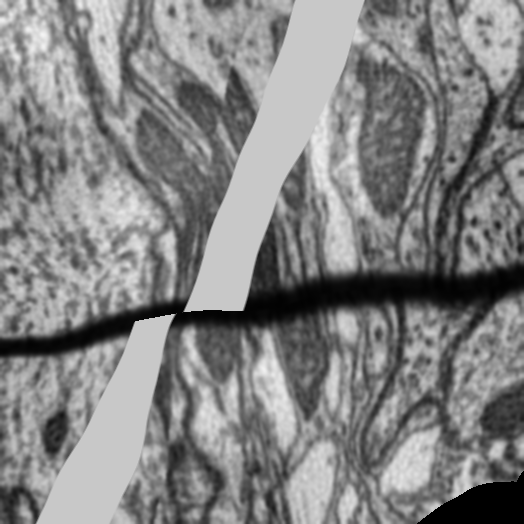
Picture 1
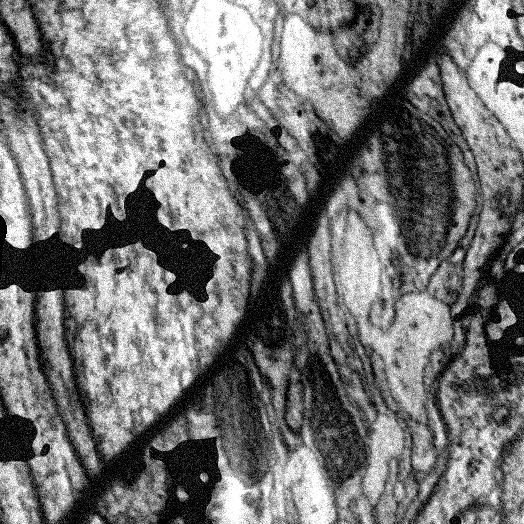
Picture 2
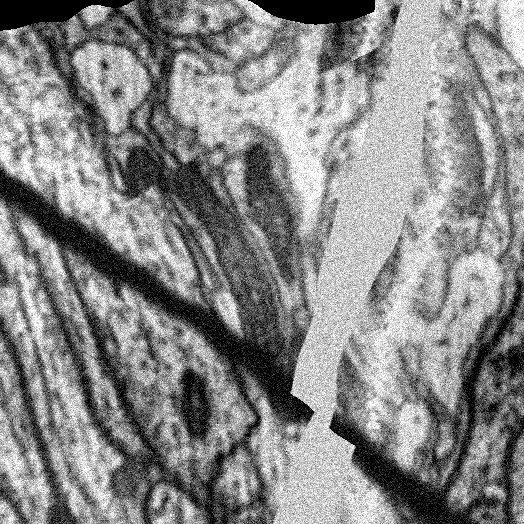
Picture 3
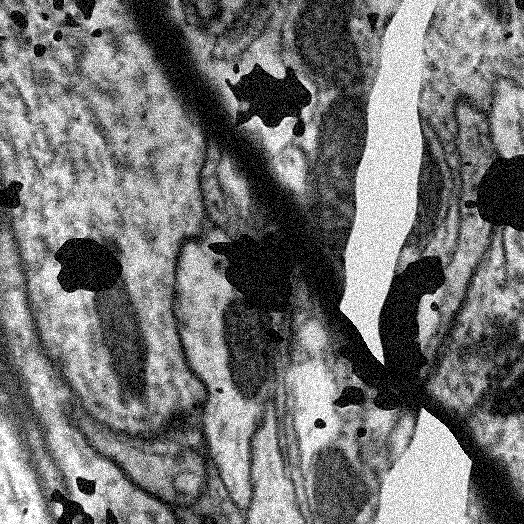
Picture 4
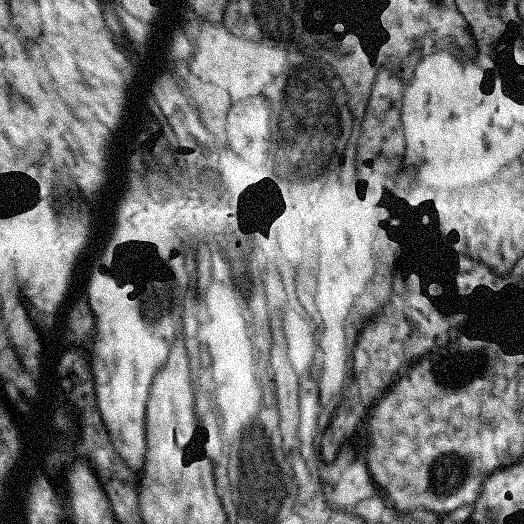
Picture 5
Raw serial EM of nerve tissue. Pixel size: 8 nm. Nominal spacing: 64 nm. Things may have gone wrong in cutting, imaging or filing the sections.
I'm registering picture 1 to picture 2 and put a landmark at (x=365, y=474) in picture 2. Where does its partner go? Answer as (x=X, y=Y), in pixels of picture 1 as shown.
(x=324, y=375)

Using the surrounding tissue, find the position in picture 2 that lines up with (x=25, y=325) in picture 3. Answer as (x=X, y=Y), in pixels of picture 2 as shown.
(x=10, y=370)

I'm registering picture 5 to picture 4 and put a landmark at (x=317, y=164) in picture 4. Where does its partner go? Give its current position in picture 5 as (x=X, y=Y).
(x=280, y=111)

